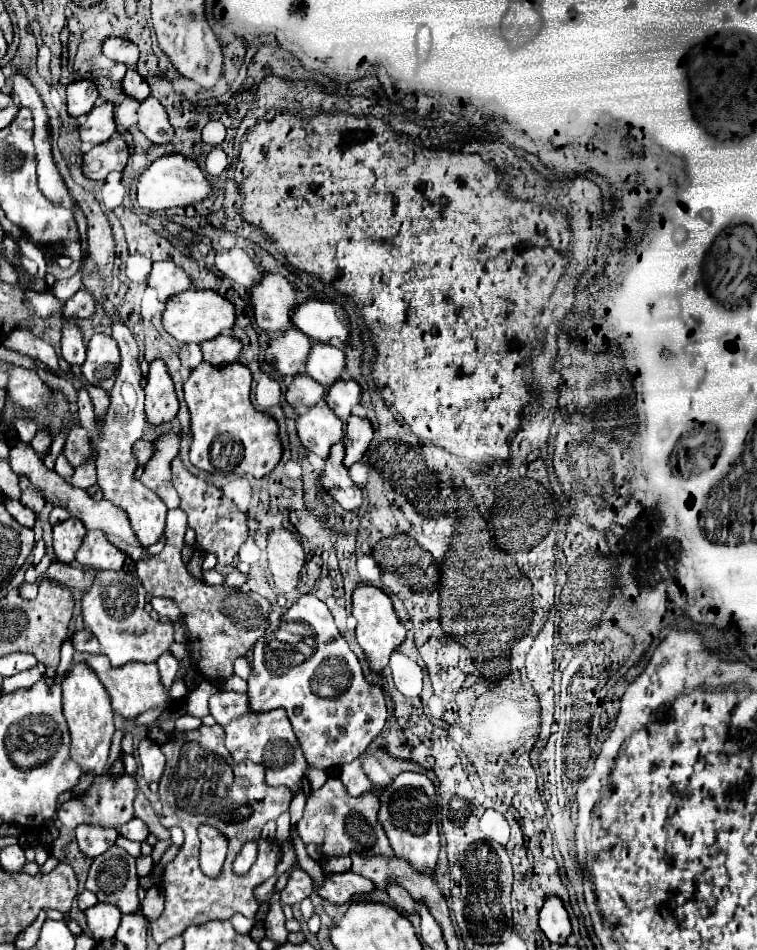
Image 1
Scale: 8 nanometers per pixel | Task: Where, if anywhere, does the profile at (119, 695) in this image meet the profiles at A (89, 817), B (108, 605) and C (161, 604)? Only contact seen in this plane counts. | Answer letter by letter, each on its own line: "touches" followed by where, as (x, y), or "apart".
A: apart
B: touches (124, 664)
C: apart

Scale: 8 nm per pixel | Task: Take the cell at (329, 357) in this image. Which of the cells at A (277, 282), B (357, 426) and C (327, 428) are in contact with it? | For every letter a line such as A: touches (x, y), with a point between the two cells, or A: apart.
A: apart
B: apart
C: apart

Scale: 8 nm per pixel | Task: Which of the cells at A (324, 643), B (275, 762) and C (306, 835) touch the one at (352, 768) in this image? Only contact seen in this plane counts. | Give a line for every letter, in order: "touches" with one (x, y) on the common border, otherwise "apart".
A: touches (348, 762)
B: apart
C: touches (348, 792)

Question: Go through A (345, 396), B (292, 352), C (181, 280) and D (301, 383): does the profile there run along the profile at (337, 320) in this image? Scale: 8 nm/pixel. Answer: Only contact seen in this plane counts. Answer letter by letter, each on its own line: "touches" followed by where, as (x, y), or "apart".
A: apart
B: touches (303, 332)
C: apart
D: apart

